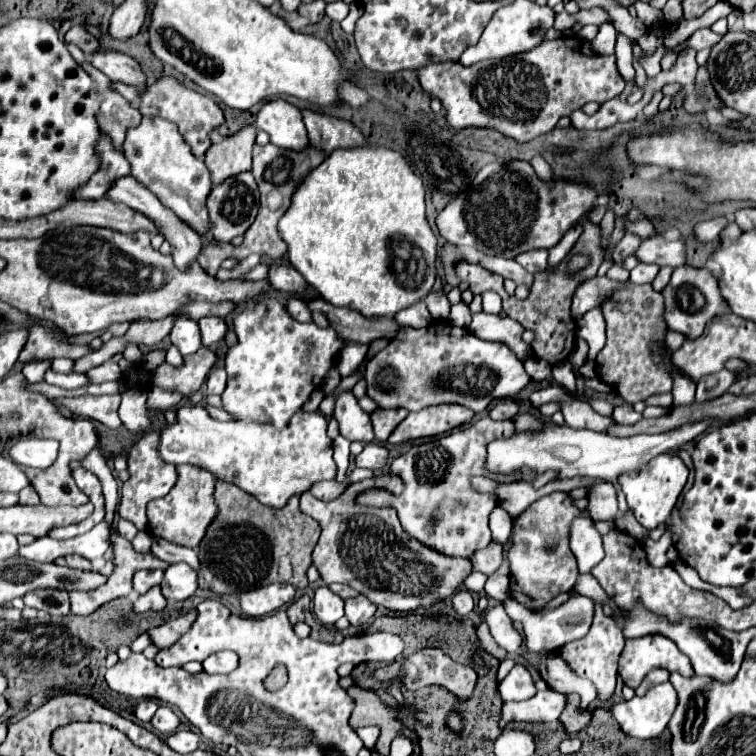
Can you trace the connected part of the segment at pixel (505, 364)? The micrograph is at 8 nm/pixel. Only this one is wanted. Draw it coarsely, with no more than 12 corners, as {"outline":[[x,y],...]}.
{"outline":[[450,322],[402,328],[366,396],[484,412],[530,382],[498,342]]}

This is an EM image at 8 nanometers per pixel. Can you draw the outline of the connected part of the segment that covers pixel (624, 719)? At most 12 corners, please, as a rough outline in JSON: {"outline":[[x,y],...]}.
{"outline":[[670,682],[612,708],[624,734],[638,740],[666,730],[676,702]]}

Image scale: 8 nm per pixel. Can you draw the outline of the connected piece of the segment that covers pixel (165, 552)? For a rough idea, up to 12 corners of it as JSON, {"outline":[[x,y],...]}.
{"outline":[[152,538],[152,552],[168,564],[186,562],[198,570],[198,552],[162,538]]}

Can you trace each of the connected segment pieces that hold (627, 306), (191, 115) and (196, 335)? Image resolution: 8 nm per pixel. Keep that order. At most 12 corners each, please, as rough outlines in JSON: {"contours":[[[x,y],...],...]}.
{"contours":[[[628,284],[602,302],[598,380],[636,404],[670,392],[650,346],[666,334],[664,298]],[[160,76],[140,92],[142,116],[178,128],[218,128],[212,96]],[[180,316],[170,340],[182,356],[202,346],[198,324]]]}

